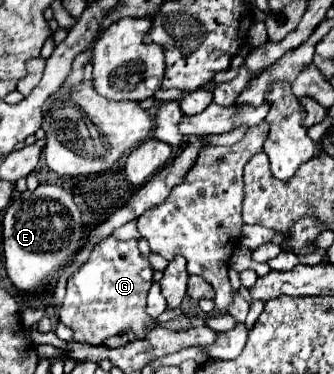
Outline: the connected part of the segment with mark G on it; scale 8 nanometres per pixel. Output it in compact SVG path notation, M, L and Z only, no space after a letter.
M107 237L95 245L89 261L67 279L67 297L63 301L59 321L73 329L73 339L87 345L101 345L111 333L131 331L137 339L161 325L145 311L147 291L153 283L153 269L137 249L137 239L119 241Z

